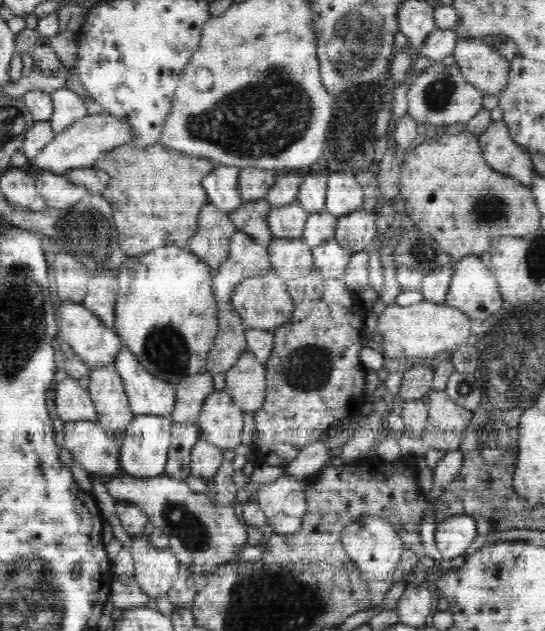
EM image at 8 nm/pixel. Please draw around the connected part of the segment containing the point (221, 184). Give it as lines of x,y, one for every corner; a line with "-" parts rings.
219,165
202,179
209,202
220,211
231,212
243,206
238,186
238,167

